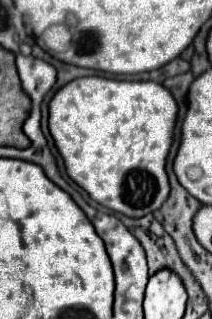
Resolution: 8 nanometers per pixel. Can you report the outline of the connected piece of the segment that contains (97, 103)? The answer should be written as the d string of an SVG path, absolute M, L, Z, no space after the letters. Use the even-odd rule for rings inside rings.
M79 77L63 85L49 101L49 133L59 149L67 175L99 205L127 217L143 217L157 211L169 195L165 173L167 153L173 141L177 103L155 81L117 81L105 77Z

